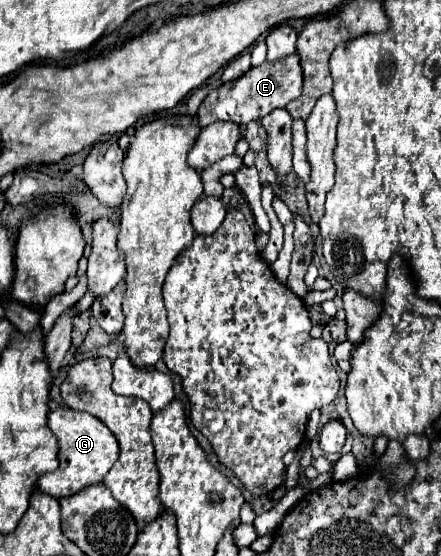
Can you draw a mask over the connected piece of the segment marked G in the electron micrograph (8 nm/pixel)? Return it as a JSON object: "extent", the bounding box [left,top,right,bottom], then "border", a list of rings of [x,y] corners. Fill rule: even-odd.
{"extent":[38,408,120,500],"border":[[[56,408],[48,414],[48,426],[58,438],[60,466],[50,474],[40,476],[38,488],[58,500],[64,496],[72,496],[90,484],[102,482],[106,472],[118,460],[120,454],[118,440],[114,438],[114,434],[108,430],[106,424],[102,424],[96,416],[88,412],[78,412],[72,408]]]}

